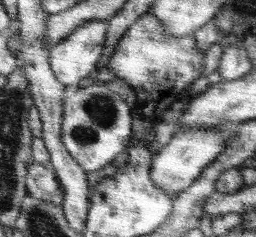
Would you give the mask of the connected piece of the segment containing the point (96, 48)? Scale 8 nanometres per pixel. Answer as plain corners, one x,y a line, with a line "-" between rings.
92,19
80,25
54,48
50,49
48,57
50,68
52,68
52,72
58,81
67,88
75,88
82,78
90,76
96,70
96,63
102,57
102,51
105,48
108,23
109,21
105,21
105,19

